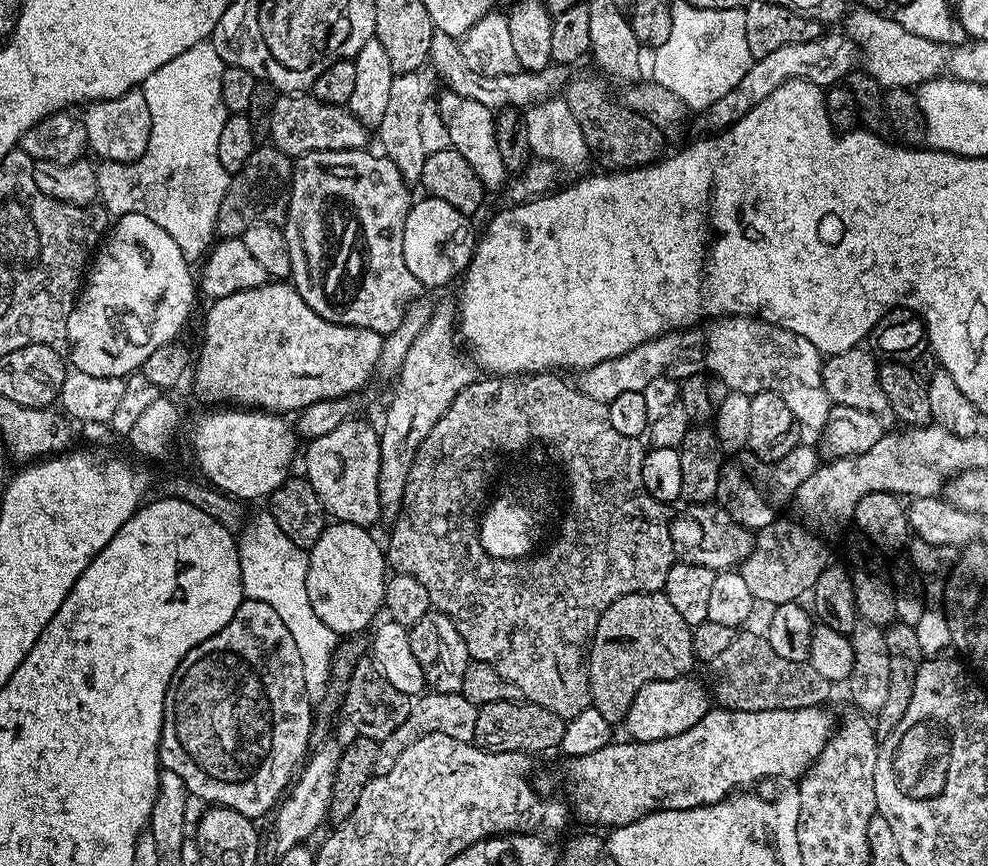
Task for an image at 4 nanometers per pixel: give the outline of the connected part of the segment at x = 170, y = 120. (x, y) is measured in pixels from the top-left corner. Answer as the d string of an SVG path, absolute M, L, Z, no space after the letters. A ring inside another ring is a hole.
M208 40L190 46L190 50L182 50L182 54L170 58L166 66L158 66L158 70L154 70L154 74L150 74L142 85L152 119L146 150L137 160L127 163L104 162L96 169L99 203L104 203L113 212L113 217L119 218L127 212L146 214L150 222L158 222L158 226L162 226L162 230L166 230L166 234L178 242L178 250L182 250L190 262L197 261L211 249L217 235L216 223L220 220L220 210L224 206L230 183L230 173L224 169L222 162L218 162L218 137L230 115L222 98L225 67L220 52L214 50Z

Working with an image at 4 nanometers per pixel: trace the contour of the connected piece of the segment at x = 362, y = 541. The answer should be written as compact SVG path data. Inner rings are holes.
M329 523L318 542L307 553L306 590L310 594L310 606L314 606L314 614L318 614L318 618L322 618L322 622L326 622L326 626L330 626L330 630L334 630L340 638L350 635L351 632L362 631L368 623L371 625L377 619L376 611L381 611L384 603L386 552L381 541L379 544L368 532L371 531L362 524Z

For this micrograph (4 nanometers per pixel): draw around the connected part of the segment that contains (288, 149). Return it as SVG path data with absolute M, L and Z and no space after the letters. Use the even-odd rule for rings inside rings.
M280 94L270 120L271 143L279 152L299 158L307 152L347 152L369 147L369 125L359 120L347 107L323 104L311 94Z

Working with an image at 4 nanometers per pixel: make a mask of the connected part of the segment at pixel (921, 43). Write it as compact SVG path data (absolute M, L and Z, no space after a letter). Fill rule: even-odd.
M865 13L864 22L852 30L857 45L866 52L868 71L885 89L916 88L930 80L950 74L954 64L953 45L936 43L925 36L910 32L901 26L895 17L888 18L879 13Z

